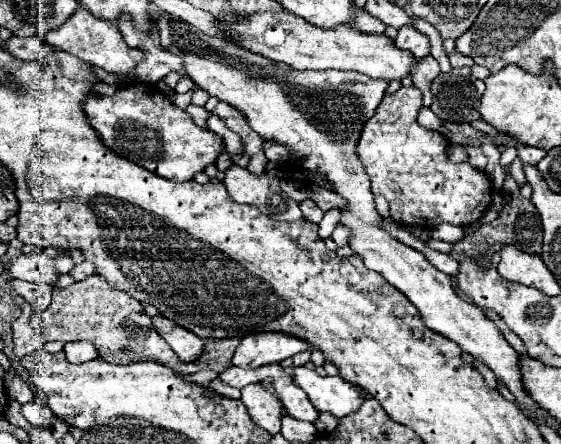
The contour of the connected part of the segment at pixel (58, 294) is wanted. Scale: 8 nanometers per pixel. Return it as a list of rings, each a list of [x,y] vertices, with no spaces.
[[[92,275],[66,289],[54,287],[52,303],[40,315],[40,331],[46,341],[92,341],[100,357],[108,363],[128,365],[136,361],[156,361],[168,365],[170,369],[182,375],[190,375],[204,368],[218,374],[227,370],[232,366],[233,354],[241,342],[238,337],[211,339],[204,346],[205,352],[196,363],[184,365],[166,345],[166,341],[162,341],[162,337],[154,331],[150,317],[144,313],[142,303],[132,299],[124,291],[112,289],[102,275]]]

